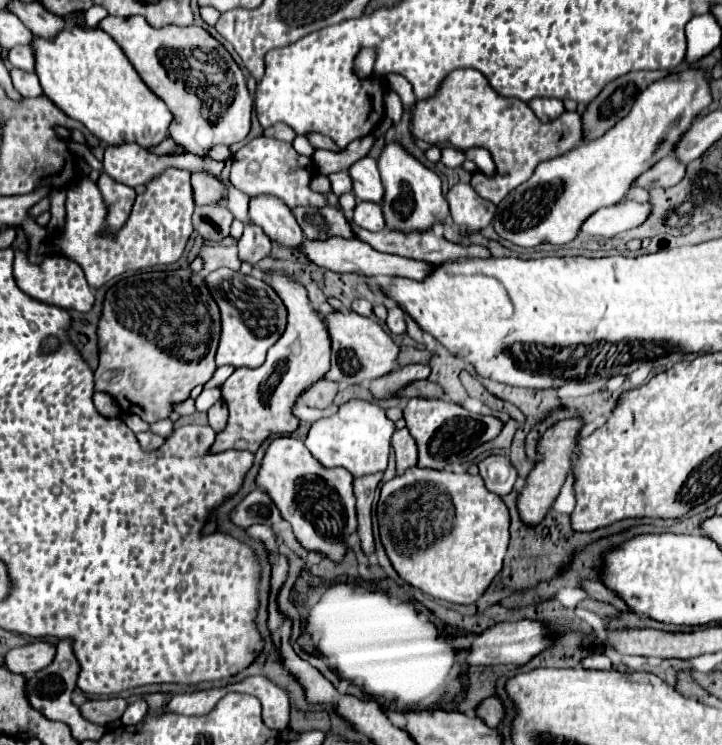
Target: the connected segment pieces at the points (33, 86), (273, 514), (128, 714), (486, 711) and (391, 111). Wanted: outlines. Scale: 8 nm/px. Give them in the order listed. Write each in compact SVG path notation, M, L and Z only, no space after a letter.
M12 68L12 70L10 70L10 76L12 76L14 88L22 94L22 98L42 96L40 82L38 82L36 74L28 74L28 72L22 72L22 70L18 70L18 68Z
M262 488L250 492L232 512L232 522L242 528L248 528L252 524L278 524L280 520L282 516L278 508Z
M136 700L134 704L130 704L126 708L126 712L124 712L124 716L120 720L122 720L124 726L134 726L134 724L142 722L146 712L148 712L148 702L146 700Z
M488 698L488 700L484 700L482 706L478 708L478 716L480 716L486 724L490 724L492 728L500 726L502 720L504 720L504 716L506 716L502 700L500 700L500 698Z
M386 90L386 94L384 94L384 108L386 108L386 114L388 114L394 122L400 122L402 102L400 102L400 96L398 96L394 90Z

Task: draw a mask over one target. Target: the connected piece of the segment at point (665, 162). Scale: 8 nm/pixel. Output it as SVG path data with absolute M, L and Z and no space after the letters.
M674 154L662 158L658 164L654 164L654 168L650 168L650 172L644 172L638 180L636 186L674 186L678 184L682 178L686 176L686 164L680 162Z

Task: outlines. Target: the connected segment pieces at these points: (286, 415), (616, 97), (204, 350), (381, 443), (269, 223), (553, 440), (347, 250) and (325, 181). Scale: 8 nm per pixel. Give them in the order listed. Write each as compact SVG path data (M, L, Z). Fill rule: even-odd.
M266 272L262 278L266 284L270 284L270 288L274 288L274 292L280 296L280 300L284 302L286 310L288 310L288 326L286 332L282 334L282 338L268 350L266 362L252 370L252 368L238 368L234 370L234 374L220 386L222 390L222 400L228 406L228 424L226 428L216 434L216 442L212 446L212 452L224 452L224 450L248 450L248 452L256 452L260 448L260 444L264 440L268 440L274 434L292 434L298 428L298 418L292 414L292 408L296 404L296 400L318 380L322 380L326 376L326 372L330 370L330 352L332 352L332 344L330 344L330 334L328 334L328 326L326 326L326 318L314 310L310 306L308 300L308 292L306 288L292 278L288 272Z
M664 70L628 72L608 82L582 114L582 140L594 140L608 132L618 120L622 120L630 112L632 102L648 88L648 84L664 76L668 76L668 72Z
M172 270L172 276L168 272L140 272L140 274L134 274L134 276L126 276L128 280L122 282L122 284L116 284L112 286L108 292L106 292L106 300L104 300L104 310L102 310L102 318L100 318L100 324L98 324L98 338L100 338L100 364L94 372L94 378L96 378L96 390L98 392L106 392L110 394L120 410L124 414L138 414L142 416L142 420L146 420L148 424L152 422L158 422L162 418L168 418L174 410L174 404L180 404L184 402L186 398L190 398L190 392L196 388L196 386L202 386L210 380L212 372L216 370L216 364L214 364L214 354L216 354L216 348L218 348L218 342L220 342L220 328L222 328L222 320L220 320L220 310L218 310L218 304L216 300L212 298L208 286L206 286L206 280L204 280L204 274L202 272L192 272L192 270Z
M350 400L342 404L334 416L320 418L312 424L306 438L306 448L322 466L326 468L342 466L354 478L360 478L366 474L386 470L392 434L394 434L394 422L386 418L380 406L364 400Z
M256 196L250 198L248 214L256 226L260 226L266 236L274 242L294 248L298 240L304 240L298 222L294 220L290 208L276 196Z
M568 418L568 420L560 420L554 426L550 426L540 438L538 438L538 456L540 460L536 462L534 470L530 470L530 474L526 476L526 482L518 494L518 514L522 520L526 520L526 524L530 526L538 526L548 510L552 508L554 500L560 494L560 488L566 480L566 474L570 470L570 456L572 450L576 446L576 440L580 436L584 422L582 418Z
M326 238L326 240L304 240L298 250L316 266L328 268L332 272L356 272L364 276L404 276L412 280L422 280L432 270L432 264L420 260L402 260L402 256L390 256L382 252L374 252L368 244L362 244L356 238Z
M317 173L314 178L312 178L310 186L312 190L324 194L330 204L340 208L340 204L338 204L338 197L333 193L330 181L326 175Z

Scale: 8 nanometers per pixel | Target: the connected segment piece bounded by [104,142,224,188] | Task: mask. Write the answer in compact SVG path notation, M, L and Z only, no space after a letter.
M120 144L120 146L108 146L106 154L104 154L104 172L110 174L114 180L126 184L126 186L138 186L138 184L146 184L150 182L156 174L160 174L164 168L168 166L176 166L176 168L186 168L190 172L198 172L198 170L206 170L214 176L220 176L220 172L224 170L224 162L216 162L212 158L198 158L194 154L180 154L180 156L156 156L152 152L146 152L146 148L138 146L138 144Z

